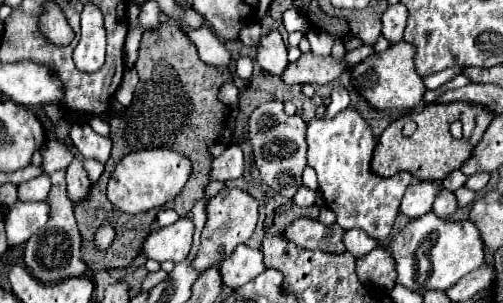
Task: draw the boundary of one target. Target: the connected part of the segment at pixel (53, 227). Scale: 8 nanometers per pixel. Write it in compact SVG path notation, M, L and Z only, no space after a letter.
M58 170L50 178L52 178L52 190L46 198L50 202L50 218L48 218L46 226L40 228L26 242L26 248L24 248L24 262L26 262L28 270L32 272L32 276L38 278L40 282L60 282L64 278L74 278L74 276L86 274L86 264L82 262L82 256L80 256L80 232L78 232L76 218L72 212L74 204L70 202L68 194L66 194L64 172Z

